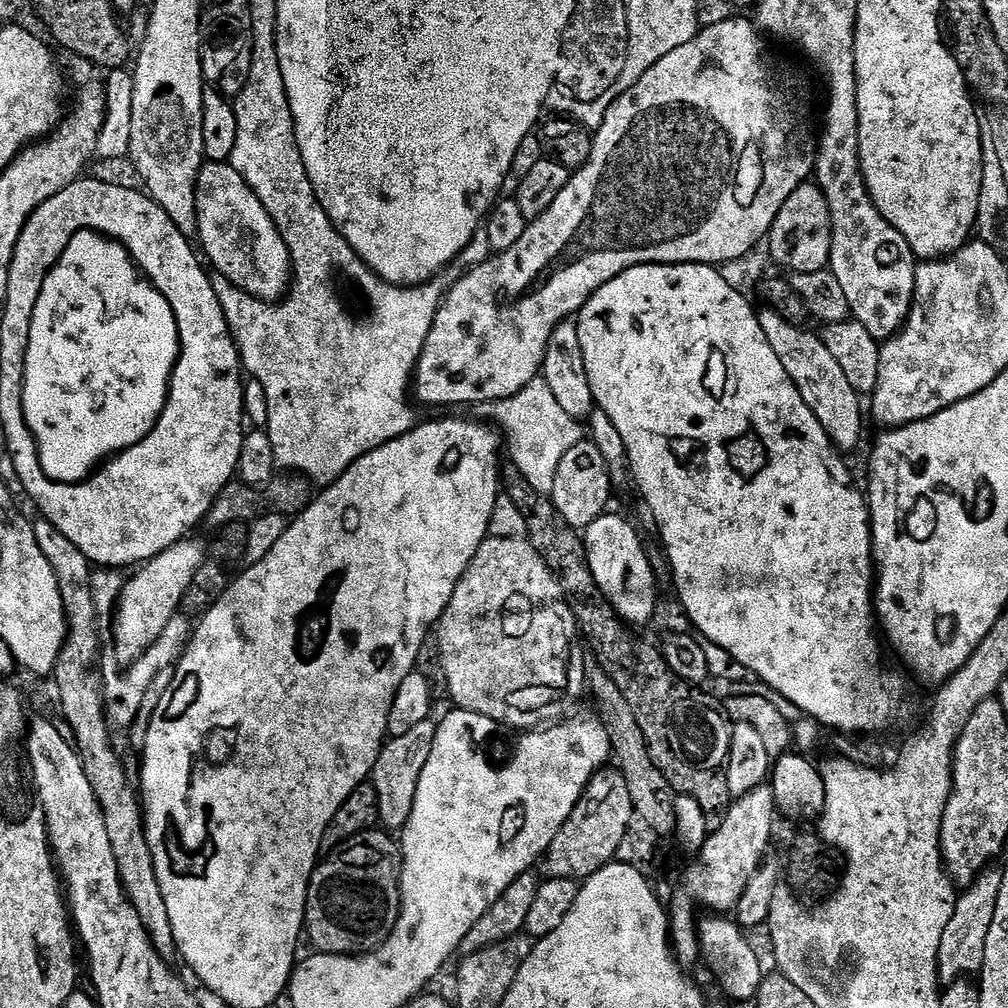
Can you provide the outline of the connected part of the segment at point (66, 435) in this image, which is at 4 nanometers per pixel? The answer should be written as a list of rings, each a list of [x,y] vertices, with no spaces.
[[[76,233],[76,244],[68,249],[68,256],[64,256],[64,264],[53,266],[52,280],[48,280],[48,288],[44,288],[44,300],[40,300],[40,312],[32,312],[34,319],[36,319],[36,328],[32,328],[32,337],[30,338],[30,347],[32,347],[31,354],[23,354],[22,362],[22,379],[24,382],[24,417],[30,426],[30,430],[36,438],[36,444],[40,448],[40,461],[42,462],[42,470],[50,479],[57,482],[79,482],[89,475],[97,467],[96,460],[99,462],[107,461],[109,458],[124,452],[128,448],[136,448],[139,445],[139,440],[144,440],[152,432],[152,427],[156,424],[156,419],[163,417],[166,412],[166,405],[168,403],[168,386],[172,379],[172,370],[176,367],[176,358],[180,355],[180,331],[176,325],[176,315],[170,306],[170,302],[166,302],[166,298],[161,294],[157,288],[153,287],[150,280],[145,284],[140,284],[141,272],[132,272],[132,264],[128,264],[128,256],[124,256],[124,252],[120,252],[120,248],[116,248],[116,244],[104,244],[104,240],[96,240],[96,236],[79,236]]]

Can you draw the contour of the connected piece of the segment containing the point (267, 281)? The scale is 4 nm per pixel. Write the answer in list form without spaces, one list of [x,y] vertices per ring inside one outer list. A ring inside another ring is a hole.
[[[208,162],[196,179],[196,211],[198,213],[198,244],[203,255],[212,259],[211,267],[231,284],[238,286],[260,300],[272,302],[272,232],[276,224],[270,218],[266,206],[262,206],[254,190],[228,162]]]

